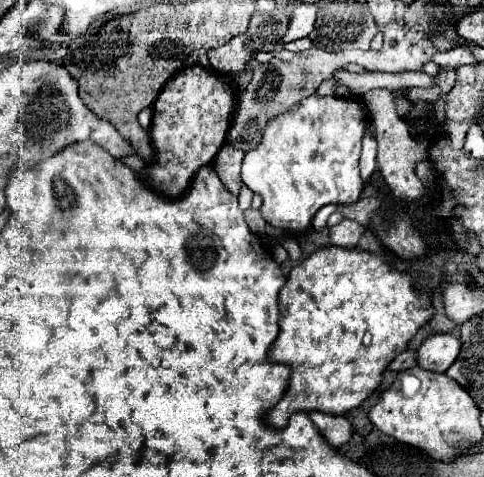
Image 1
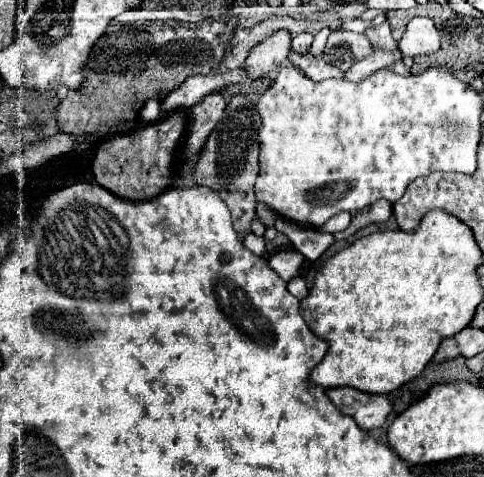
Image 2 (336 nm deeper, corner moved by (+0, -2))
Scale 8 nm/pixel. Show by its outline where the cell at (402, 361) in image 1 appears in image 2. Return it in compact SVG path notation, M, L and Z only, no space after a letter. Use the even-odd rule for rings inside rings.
M445 338L433 358L433 362L445 362L445 360L451 360L451 358L457 358L459 356L459 348L457 348L457 342L455 338Z

